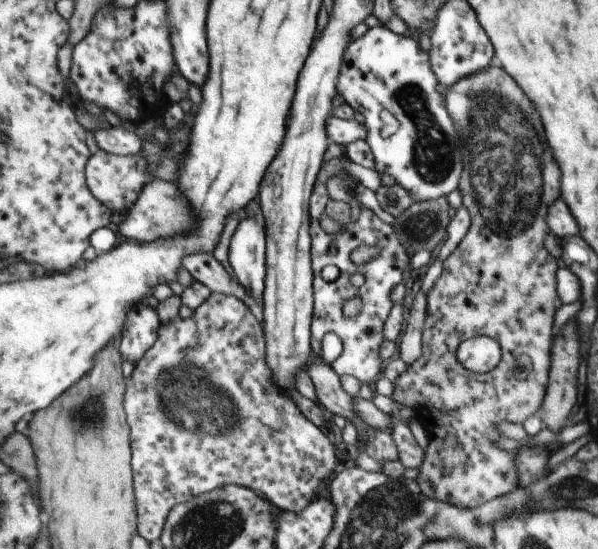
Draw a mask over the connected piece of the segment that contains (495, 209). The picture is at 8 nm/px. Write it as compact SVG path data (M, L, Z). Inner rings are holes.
M490 65L485 71L481 73L475 73L467 79L461 79L459 83L455 83L453 87L450 87L446 92L447 109L451 113L451 117L455 119L455 125L459 134L464 139L464 171L462 174L462 180L458 191L462 195L463 206L471 213L472 225L467 233L467 237L463 239L461 245L453 254L442 264L442 274L437 280L433 289L428 293L427 297L427 316L426 316L426 330L424 331L424 349L423 356L415 361L413 366L409 367L408 371L405 371L395 383L395 393L393 393L392 399L395 399L397 403L401 405L409 405L413 407L417 413L418 424L425 428L428 438L431 440L430 448L426 450L425 463L419 469L420 472L416 477L416 481L419 483L422 493L429 498L445 501L457 505L457 507L463 507L466 509L475 509L475 507L481 507L483 503L500 497L501 495L509 493L515 485L517 485L517 469L515 469L515 453L505 451L503 449L497 449L497 445L493 447L491 441L497 433L493 433L493 425L499 423L499 421L509 421L512 423L522 424L529 415L533 415L539 405L541 405L541 399L546 394L546 386L549 382L549 345L551 345L551 325L553 325L553 319L559 319L559 307L555 307L555 299L557 293L555 293L555 271L559 267L563 267L563 259L559 259L559 255L555 255L555 251L551 251L551 247L547 247L547 235L549 235L549 227L545 223L545 213L547 213L547 207L559 199L559 167L555 163L555 157L553 155L543 155L543 159L539 159L539 155L535 155L535 151L543 151L543 147L549 147L547 143L547 137L545 137L545 127L543 127L543 121L541 121L541 115L539 111L531 105L531 101L525 97L525 93L517 87L517 83L501 69L501 67L493 67ZM505 97L509 97L511 103L515 105L509 105L509 107L501 107L501 103L505 101ZM486 336L493 338L500 348L500 359L497 365L481 374L480 372L473 372L466 369L457 357L457 351L459 351L459 345L463 341L468 341L473 337Z

